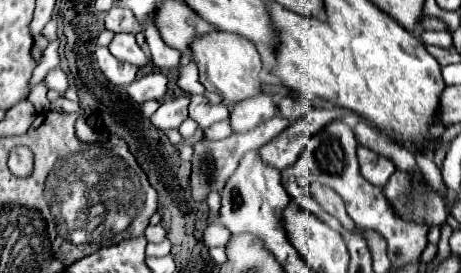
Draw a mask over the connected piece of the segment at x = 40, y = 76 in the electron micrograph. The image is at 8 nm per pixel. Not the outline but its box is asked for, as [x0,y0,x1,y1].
[29,41,59,89]

